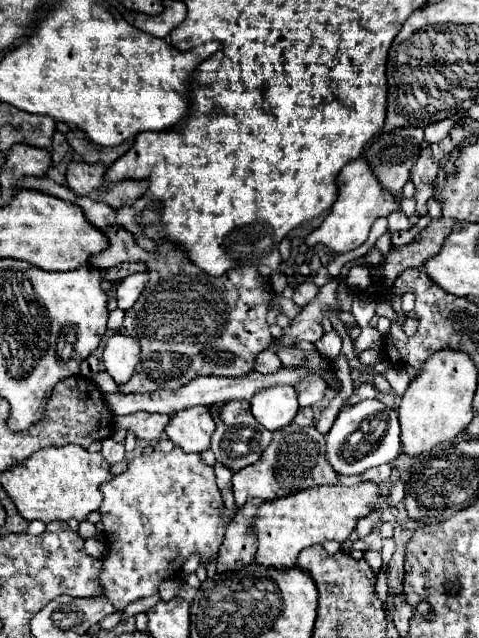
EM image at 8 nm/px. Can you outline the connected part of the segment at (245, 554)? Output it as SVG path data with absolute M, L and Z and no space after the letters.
M249 498L249 502L245 502L245 506L233 516L229 526L225 528L225 540L217 556L217 572L239 570L255 560L257 544L251 536L251 524L261 504L261 498Z

